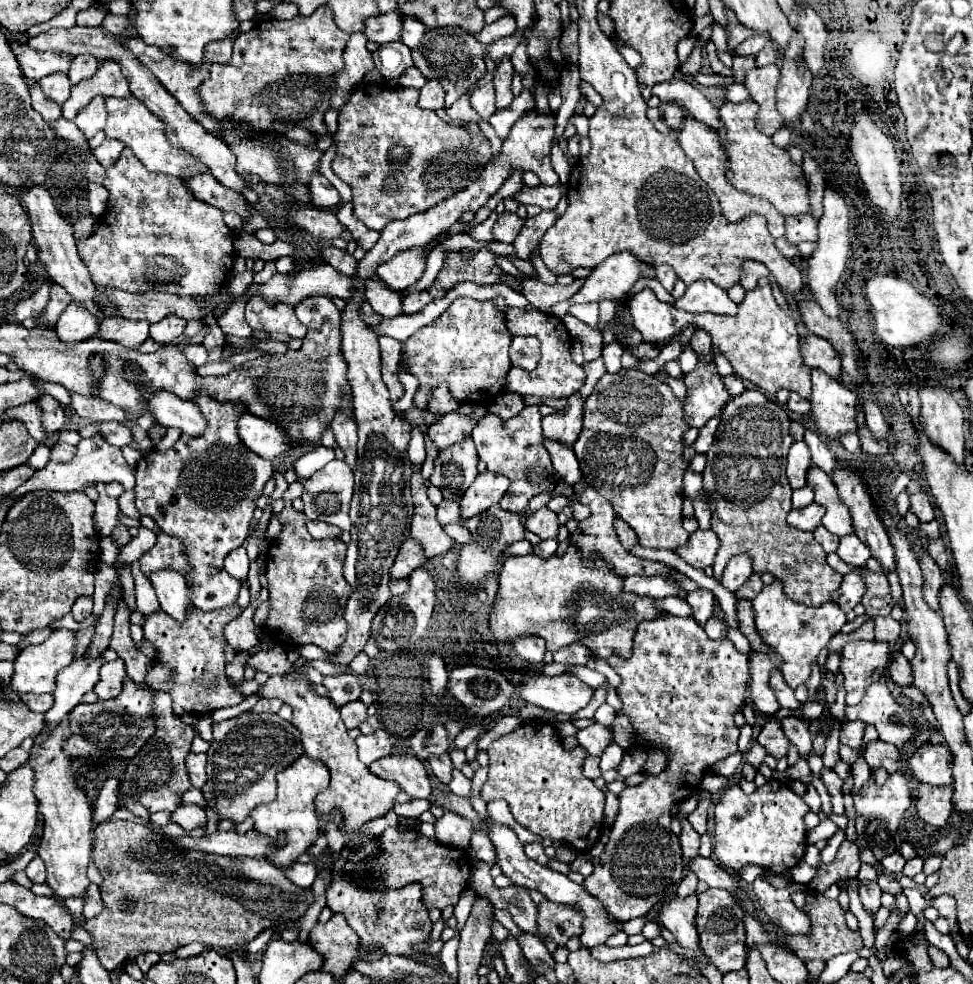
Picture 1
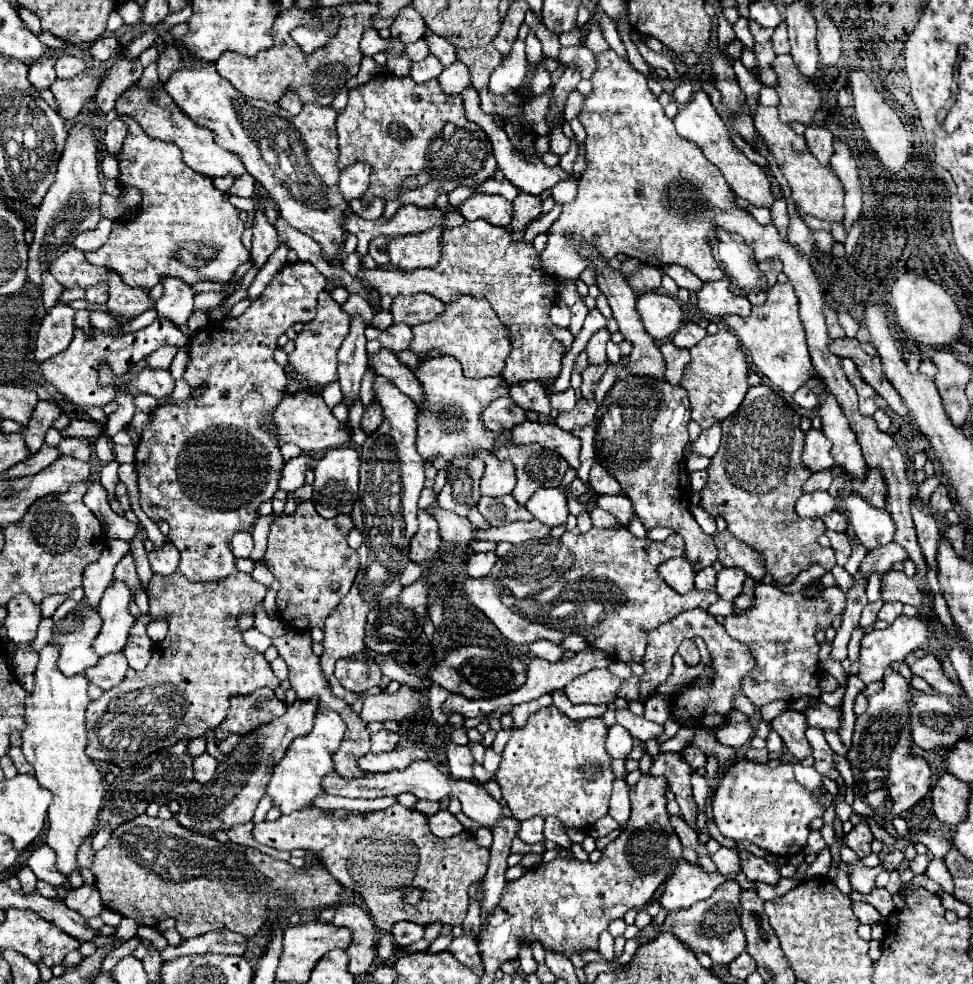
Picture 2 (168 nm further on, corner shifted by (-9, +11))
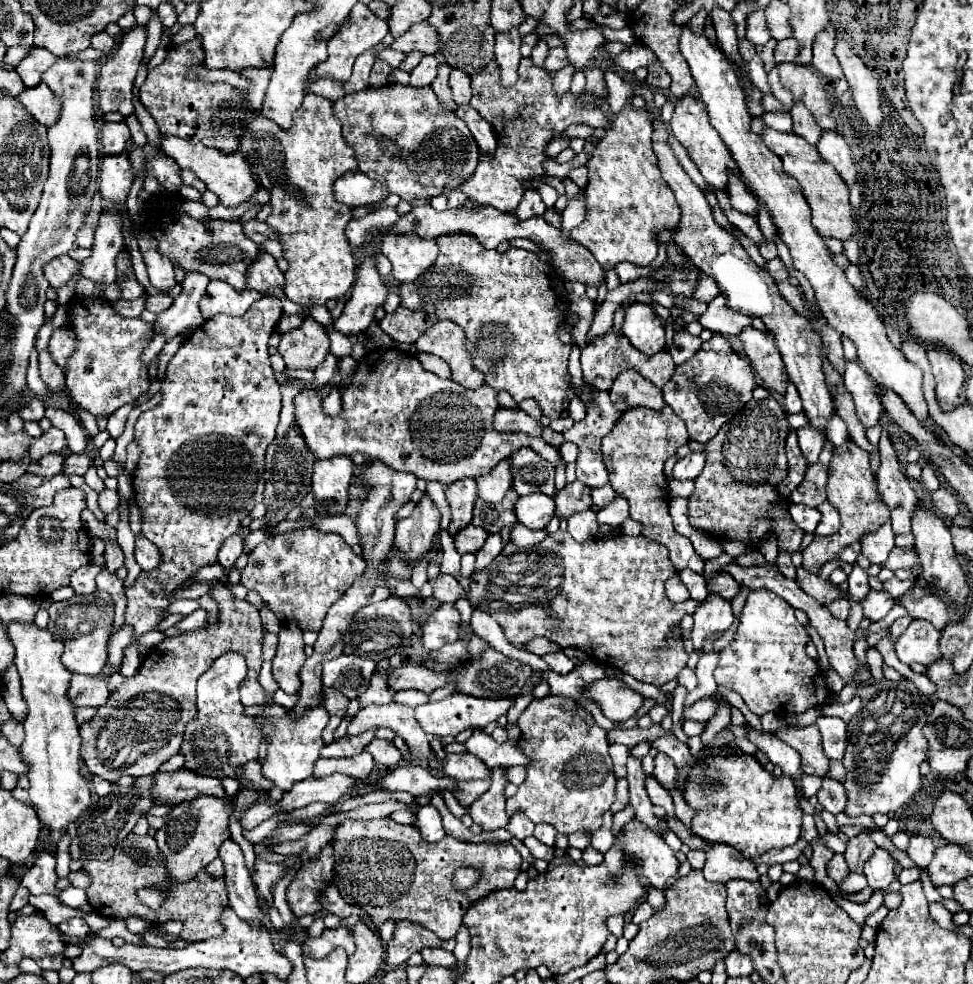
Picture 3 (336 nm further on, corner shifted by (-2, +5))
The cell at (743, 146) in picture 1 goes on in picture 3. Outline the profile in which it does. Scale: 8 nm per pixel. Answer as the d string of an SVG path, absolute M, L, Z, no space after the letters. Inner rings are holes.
M765 128L765 132L761 134L761 140L765 142L765 146L769 146L771 152L775 152L781 158L781 162L785 166L783 170L799 182L799 186L813 210L813 226L817 228L819 236L849 240L855 234L855 212L849 202L849 188L845 186L845 182L837 174L837 170L833 170L833 166L829 166L819 156L815 146L809 146L809 142L805 142L797 134L785 134L785 132L777 132L773 128Z

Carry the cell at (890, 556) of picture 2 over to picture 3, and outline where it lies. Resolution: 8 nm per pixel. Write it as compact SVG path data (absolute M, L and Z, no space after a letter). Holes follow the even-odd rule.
M893 548L883 566L889 568L889 570L897 570L897 568L913 568L915 564L917 564L917 552L915 550Z

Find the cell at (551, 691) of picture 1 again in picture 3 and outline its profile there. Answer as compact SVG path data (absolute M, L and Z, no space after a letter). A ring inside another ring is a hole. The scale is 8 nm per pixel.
M603 678L591 682L585 694L597 700L603 708L603 714L615 722L629 720L643 706L645 700L639 692L631 690L623 680L617 678Z

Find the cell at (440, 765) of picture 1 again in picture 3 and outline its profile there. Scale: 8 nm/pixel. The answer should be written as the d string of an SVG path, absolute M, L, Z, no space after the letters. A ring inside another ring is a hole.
M447 754L443 762L443 772L455 780L485 780L489 778L489 768L477 756L465 754Z

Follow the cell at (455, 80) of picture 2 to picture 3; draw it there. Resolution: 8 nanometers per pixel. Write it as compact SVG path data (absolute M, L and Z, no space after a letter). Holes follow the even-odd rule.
M453 70L449 78L451 90L453 90L453 100L457 104L467 104L471 100L471 78L463 70Z

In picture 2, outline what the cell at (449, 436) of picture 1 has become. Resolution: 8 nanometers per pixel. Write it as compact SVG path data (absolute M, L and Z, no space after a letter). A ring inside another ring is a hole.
M504 396L488 404L488 408L480 414L480 420L484 428L490 428L490 432L500 432L502 428L514 428L516 424L522 424L526 420L526 412L518 408L510 396Z

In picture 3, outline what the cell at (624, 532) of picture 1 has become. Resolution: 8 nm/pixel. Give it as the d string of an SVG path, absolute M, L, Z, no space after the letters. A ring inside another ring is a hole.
M607 482L607 486L593 488L593 490L591 490L591 498L593 498L593 504L595 504L595 506L605 508L605 506L615 498L615 492L613 492L613 488L611 488L609 482Z

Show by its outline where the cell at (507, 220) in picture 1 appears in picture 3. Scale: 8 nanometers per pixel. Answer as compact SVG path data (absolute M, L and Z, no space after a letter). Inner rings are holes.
M527 190L521 204L515 210L515 216L519 220L527 220L527 218L533 218L533 216L543 216L545 210L547 210L547 206L543 204L539 192L537 190Z

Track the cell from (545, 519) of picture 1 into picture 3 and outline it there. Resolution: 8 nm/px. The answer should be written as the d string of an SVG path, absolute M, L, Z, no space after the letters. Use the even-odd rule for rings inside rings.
M535 492L535 494L527 494L525 498L517 500L515 516L523 526L531 530L541 530L553 518L553 508L555 508L553 498L541 492Z

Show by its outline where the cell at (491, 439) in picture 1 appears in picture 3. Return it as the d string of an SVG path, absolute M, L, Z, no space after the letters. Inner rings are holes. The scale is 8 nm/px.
M521 448L511 456L513 462L513 490L519 496L541 492L547 496L555 494L553 476L555 468L551 462L545 462L535 450Z

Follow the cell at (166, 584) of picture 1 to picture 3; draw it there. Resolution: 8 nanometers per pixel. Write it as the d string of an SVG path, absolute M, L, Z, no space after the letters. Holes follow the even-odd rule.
M137 534L135 536L135 560L141 566L141 570L153 570L161 562L159 548L153 542L149 542L145 536Z

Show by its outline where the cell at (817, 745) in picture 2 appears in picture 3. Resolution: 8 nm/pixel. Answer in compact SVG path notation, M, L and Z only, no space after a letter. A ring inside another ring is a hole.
M823 778L823 788L819 790L817 794L819 802L823 804L823 808L831 814L839 814L839 812L845 812L845 804L847 804L847 794L845 794L845 788L843 784L835 782L835 780L829 780L829 778Z

